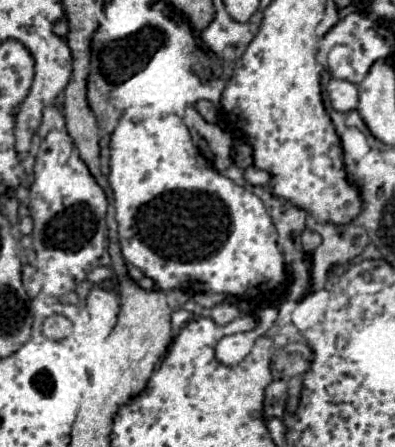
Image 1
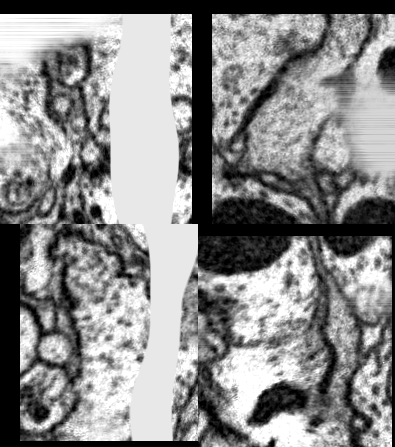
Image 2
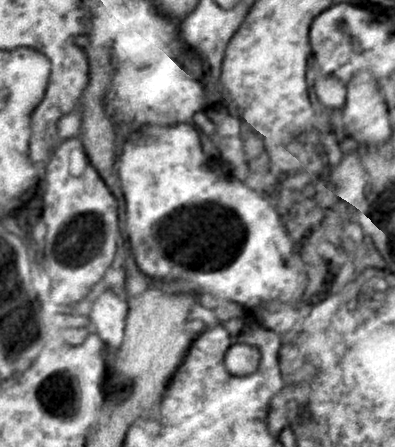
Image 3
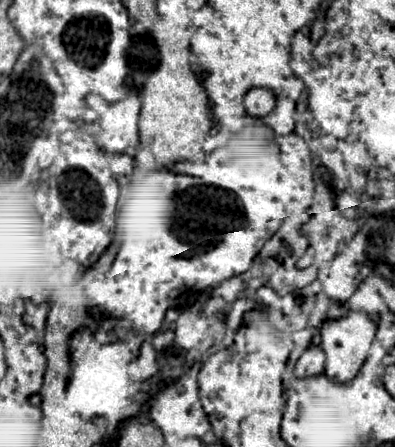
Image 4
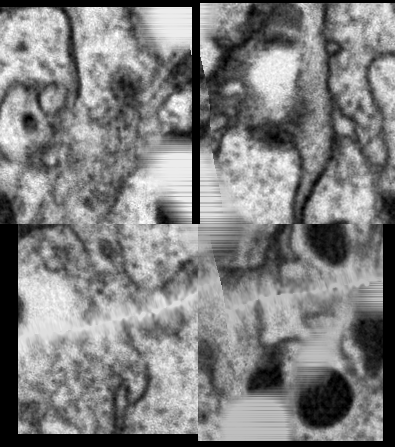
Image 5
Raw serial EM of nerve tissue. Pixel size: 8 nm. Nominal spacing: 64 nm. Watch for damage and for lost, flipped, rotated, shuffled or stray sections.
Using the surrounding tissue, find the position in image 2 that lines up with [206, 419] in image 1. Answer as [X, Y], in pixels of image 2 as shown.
[216, 43]

